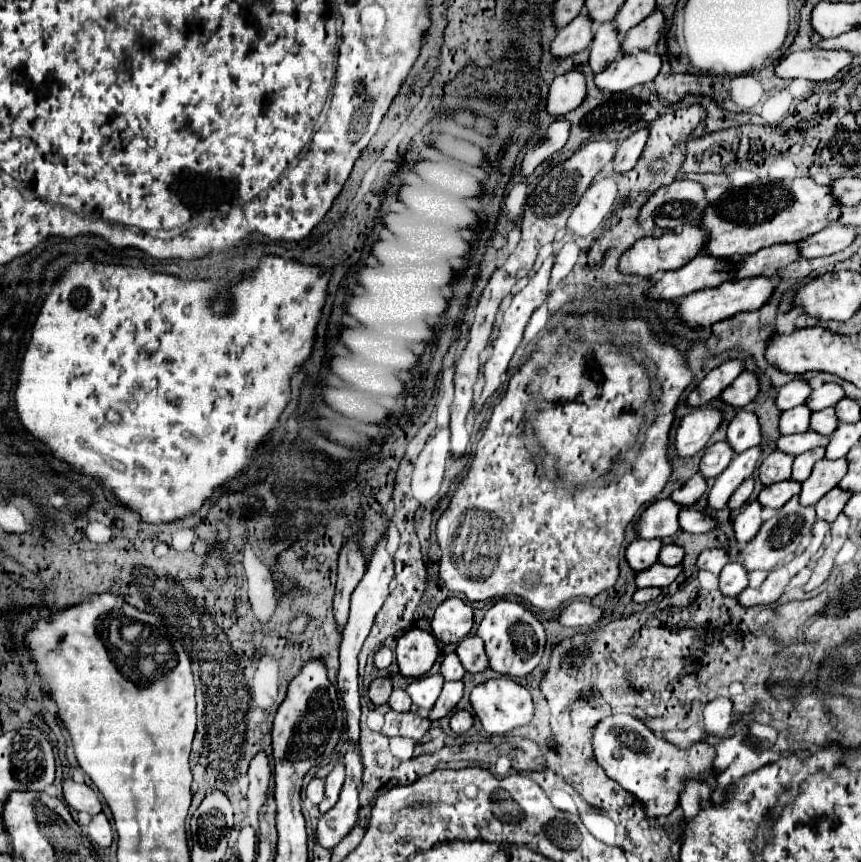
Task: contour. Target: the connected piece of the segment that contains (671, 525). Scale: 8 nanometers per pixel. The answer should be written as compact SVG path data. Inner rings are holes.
M669 498L657 500L641 514L641 518L633 530L639 538L645 538L645 540L673 536L679 530L679 522L677 522L679 510L681 510L681 506L671 502Z

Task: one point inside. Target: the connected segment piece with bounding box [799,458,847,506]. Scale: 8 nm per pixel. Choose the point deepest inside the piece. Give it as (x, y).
(826, 474)

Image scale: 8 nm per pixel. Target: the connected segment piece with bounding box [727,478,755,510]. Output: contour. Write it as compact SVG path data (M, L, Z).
M749 478L749 480L745 480L735 492L733 492L733 496L729 498L729 502L727 502L727 508L729 510L737 510L737 508L741 508L745 502L747 502L747 498L751 496L751 492L753 492L753 486L755 486L755 482Z

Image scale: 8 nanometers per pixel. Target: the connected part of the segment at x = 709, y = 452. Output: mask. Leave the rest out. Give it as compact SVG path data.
M717 442L713 446L705 448L705 454L699 464L699 474L703 478L717 478L731 462L733 450L727 446L727 442Z

